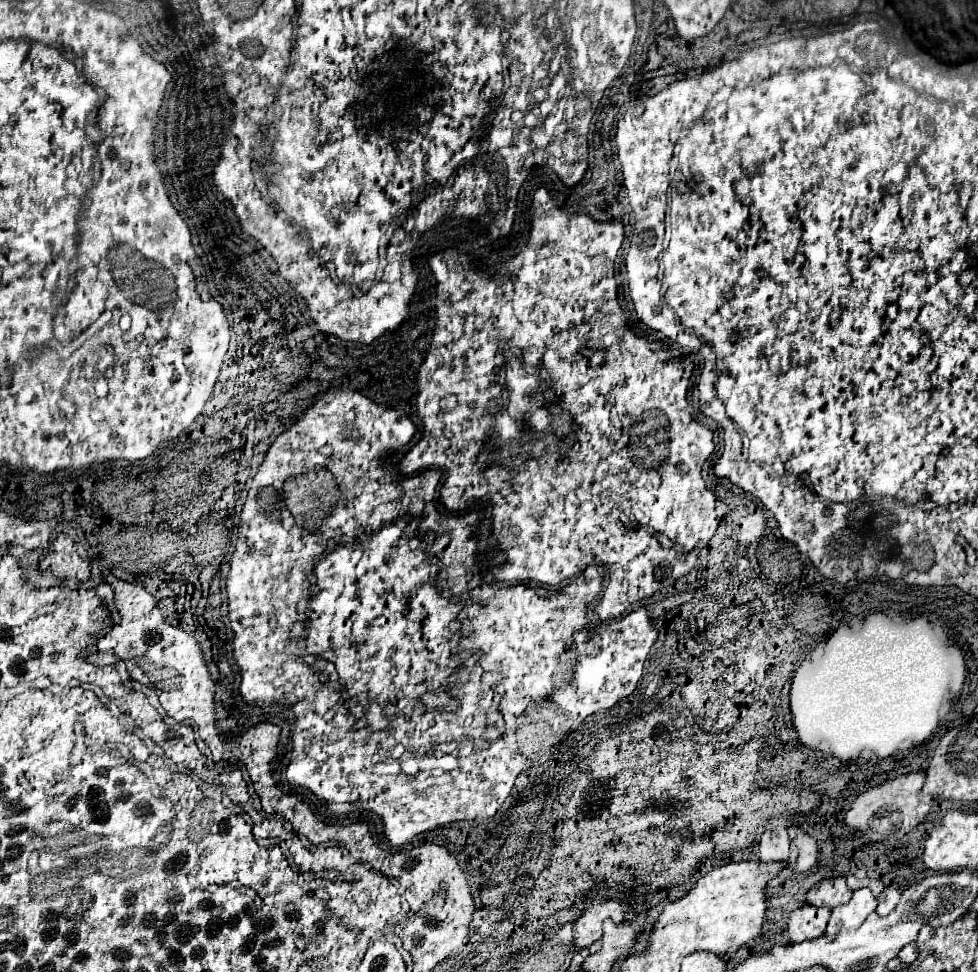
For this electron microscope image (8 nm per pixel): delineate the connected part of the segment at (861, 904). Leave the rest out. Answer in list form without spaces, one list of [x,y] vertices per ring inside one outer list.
[[[868,888],[856,890],[848,904],[842,904],[832,910],[826,936],[836,936],[842,930],[858,928],[866,920],[866,916],[876,910],[876,906],[878,906],[878,900],[872,896]]]

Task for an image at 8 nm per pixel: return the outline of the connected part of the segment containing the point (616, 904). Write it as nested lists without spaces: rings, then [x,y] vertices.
[[[616,898],[596,900],[584,912],[584,916],[580,916],[576,920],[576,940],[574,940],[574,944],[578,948],[584,948],[584,946],[590,946],[596,940],[600,940],[600,936],[602,936],[602,922],[606,918],[614,918],[616,922],[624,920],[624,908],[622,908],[620,900],[616,900]]]

